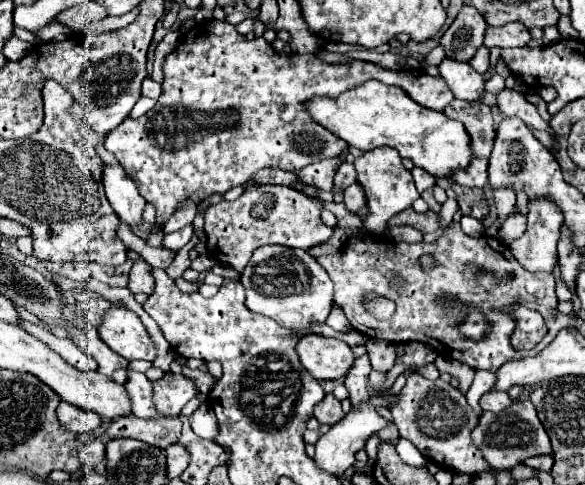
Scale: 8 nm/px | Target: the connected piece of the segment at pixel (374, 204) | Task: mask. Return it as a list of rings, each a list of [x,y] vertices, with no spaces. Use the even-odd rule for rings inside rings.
[[[388,147],[372,149],[372,153],[362,153],[358,159],[354,159],[354,167],[358,173],[358,183],[366,193],[366,203],[370,209],[370,215],[364,219],[364,227],[374,233],[384,233],[388,219],[408,209],[420,197],[420,193],[414,187],[412,173],[404,169],[402,157],[396,153],[396,149]]]

